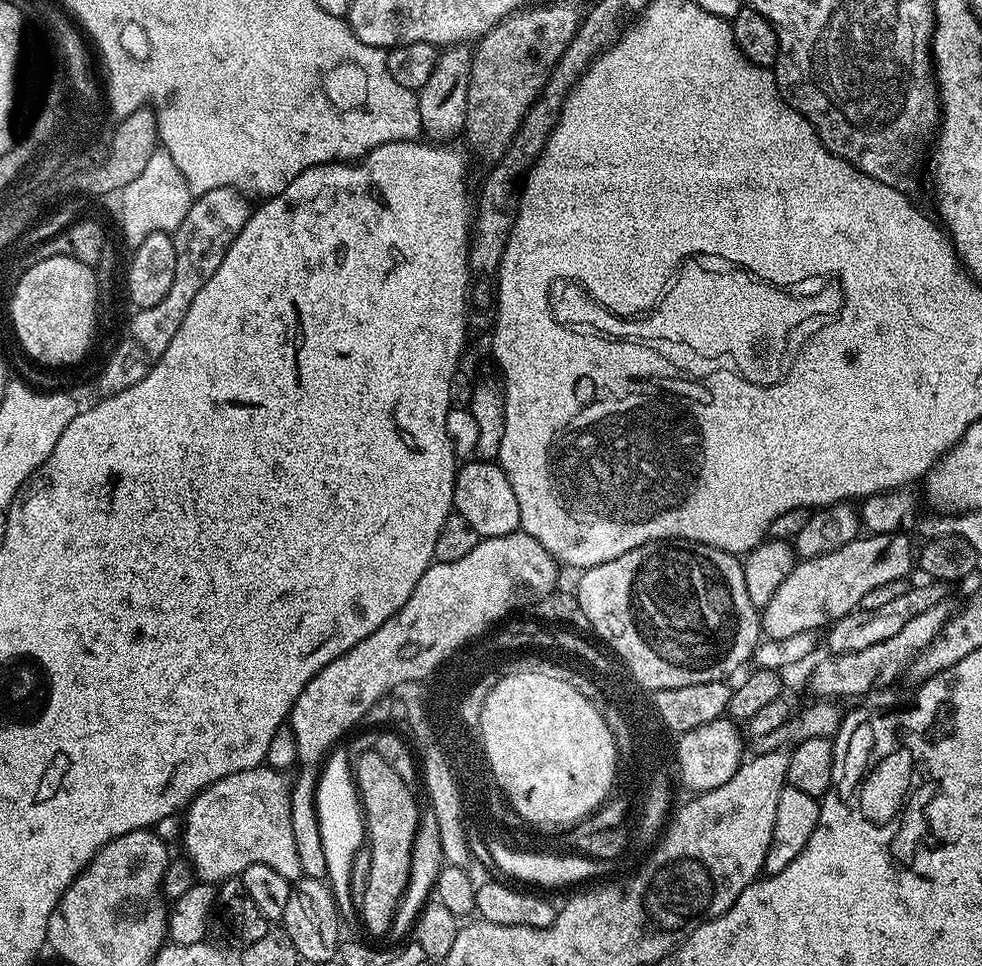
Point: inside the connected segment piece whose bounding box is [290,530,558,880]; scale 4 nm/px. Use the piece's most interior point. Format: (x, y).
(453, 599)

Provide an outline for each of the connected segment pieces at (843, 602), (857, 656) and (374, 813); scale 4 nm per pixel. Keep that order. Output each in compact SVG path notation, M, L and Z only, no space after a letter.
M903 531L861 534L846 542L842 550L830 550L830 554L800 560L762 609L763 635L770 640L781 640L793 634L827 629L838 618L861 607L870 590L890 582L907 581L912 566L914 570L912 540Z
M945 598L938 602L938 606L932 606L930 610L918 614L918 618L911 620L907 626L902 626L902 634L894 634L894 638L886 638L886 642L866 646L866 650L825 655L825 660L820 660L813 666L812 677L808 680L813 697L864 696L875 688L890 687L903 672L905 675L909 671L912 661L928 649L930 642L938 638L938 634L948 625L948 619L953 615L951 599Z
M374 750L355 757L354 777L363 809L366 852L368 850L368 877L364 880L364 893L358 896L359 922L365 933L387 937L392 931L392 919L410 878L410 854L421 805L416 804L413 789L402 782L402 778L398 778L394 769Z

